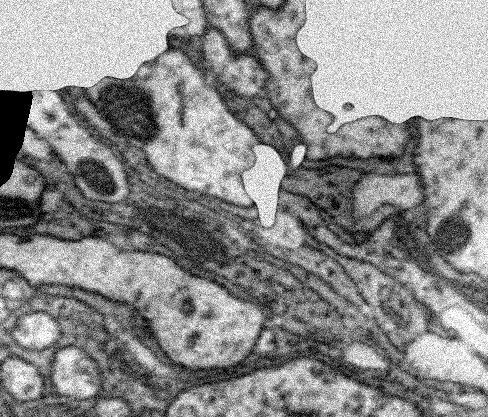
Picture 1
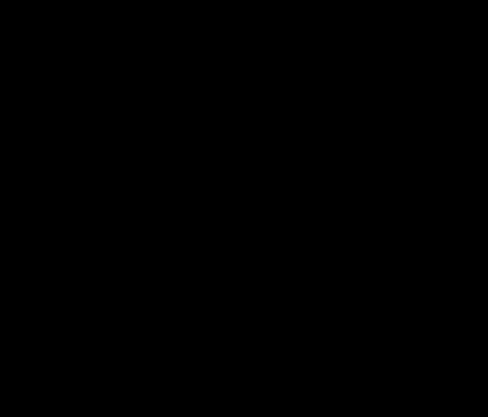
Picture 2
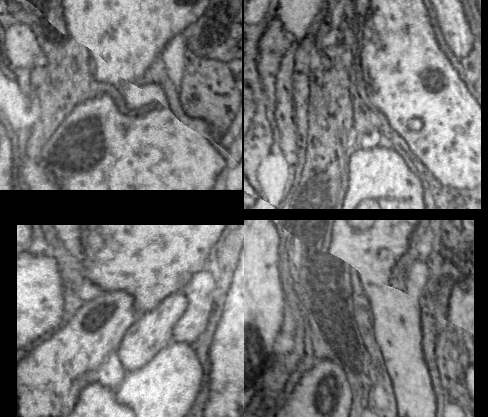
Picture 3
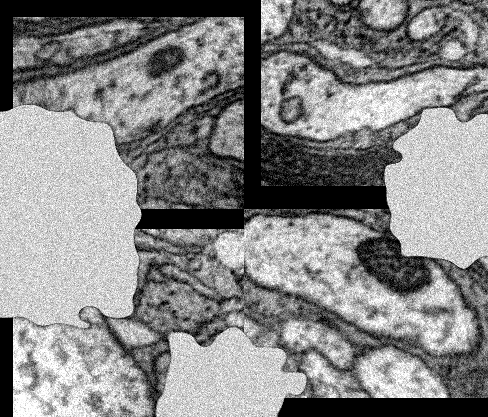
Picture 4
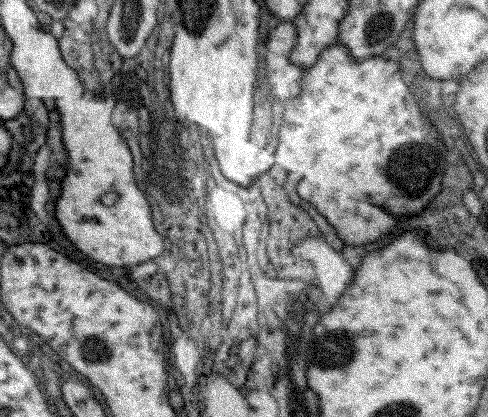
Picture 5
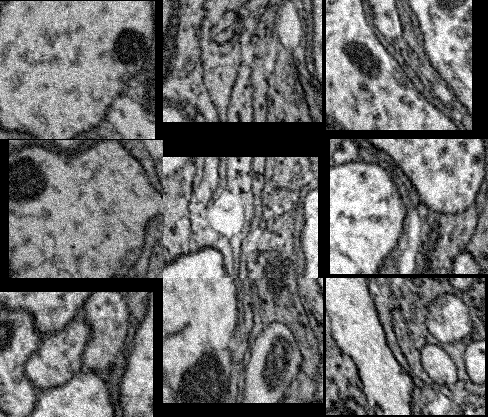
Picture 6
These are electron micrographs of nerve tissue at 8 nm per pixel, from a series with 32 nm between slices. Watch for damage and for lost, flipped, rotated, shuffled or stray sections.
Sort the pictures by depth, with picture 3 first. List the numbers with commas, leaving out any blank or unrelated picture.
3, 4, 5, 1, 6

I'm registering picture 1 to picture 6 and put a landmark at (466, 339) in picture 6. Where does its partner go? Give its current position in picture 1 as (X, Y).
(51, 380)

